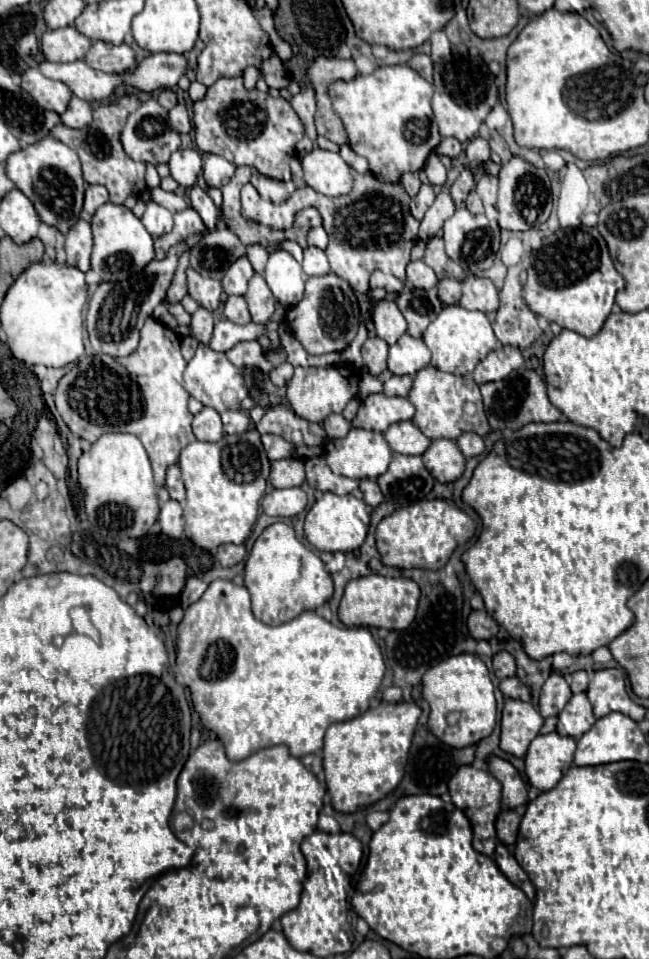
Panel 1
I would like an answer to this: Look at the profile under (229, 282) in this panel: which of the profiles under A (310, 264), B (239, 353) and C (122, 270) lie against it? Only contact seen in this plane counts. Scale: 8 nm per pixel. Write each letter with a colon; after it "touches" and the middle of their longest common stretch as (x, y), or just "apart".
A: apart
B: apart
C: apart

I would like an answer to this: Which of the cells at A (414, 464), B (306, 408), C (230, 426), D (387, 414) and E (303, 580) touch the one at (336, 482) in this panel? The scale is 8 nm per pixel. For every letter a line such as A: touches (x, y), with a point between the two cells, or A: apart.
A: apart
B: apart
C: apart
D: apart
E: apart

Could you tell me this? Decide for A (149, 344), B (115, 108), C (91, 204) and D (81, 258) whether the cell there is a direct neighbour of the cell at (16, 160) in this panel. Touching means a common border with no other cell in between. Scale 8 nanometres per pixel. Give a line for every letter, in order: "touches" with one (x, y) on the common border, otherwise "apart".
A: apart
B: touches (74, 151)
C: touches (83, 199)
D: touches (72, 225)

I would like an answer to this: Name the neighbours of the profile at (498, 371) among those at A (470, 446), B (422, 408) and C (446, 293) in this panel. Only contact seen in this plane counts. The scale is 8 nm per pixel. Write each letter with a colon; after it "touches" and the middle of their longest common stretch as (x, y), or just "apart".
A: apart
B: touches (474, 380)
C: apart

